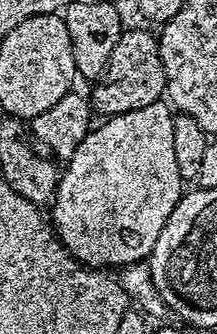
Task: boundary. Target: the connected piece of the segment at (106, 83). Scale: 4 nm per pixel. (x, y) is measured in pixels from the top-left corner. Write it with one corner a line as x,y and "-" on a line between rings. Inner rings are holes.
124,28
117,39
117,47
113,47
113,55
109,55
109,63
103,70
103,76
94,85
95,90
89,93
89,100
96,114
128,113
134,109
149,107
149,103
160,100
167,88
167,80
156,34
146,33
143,29

